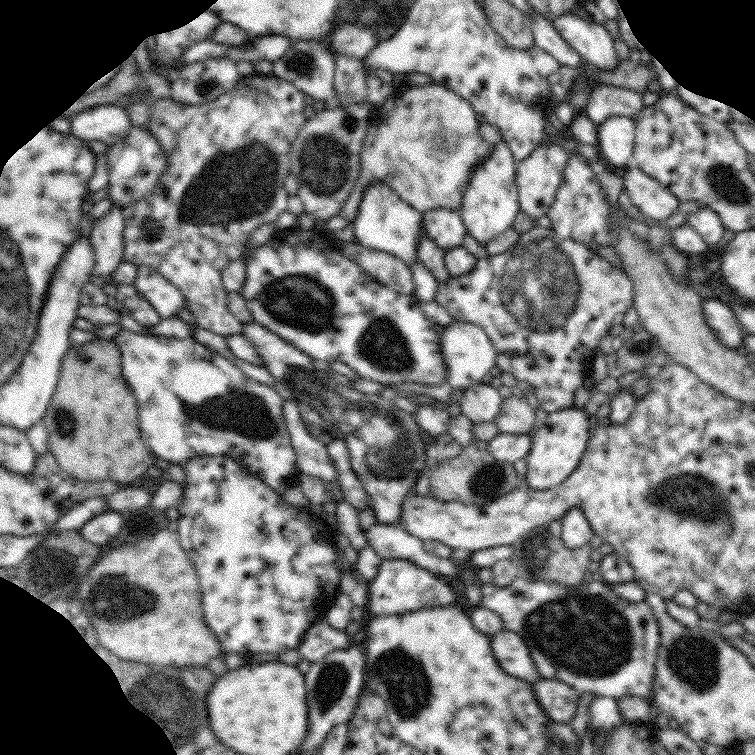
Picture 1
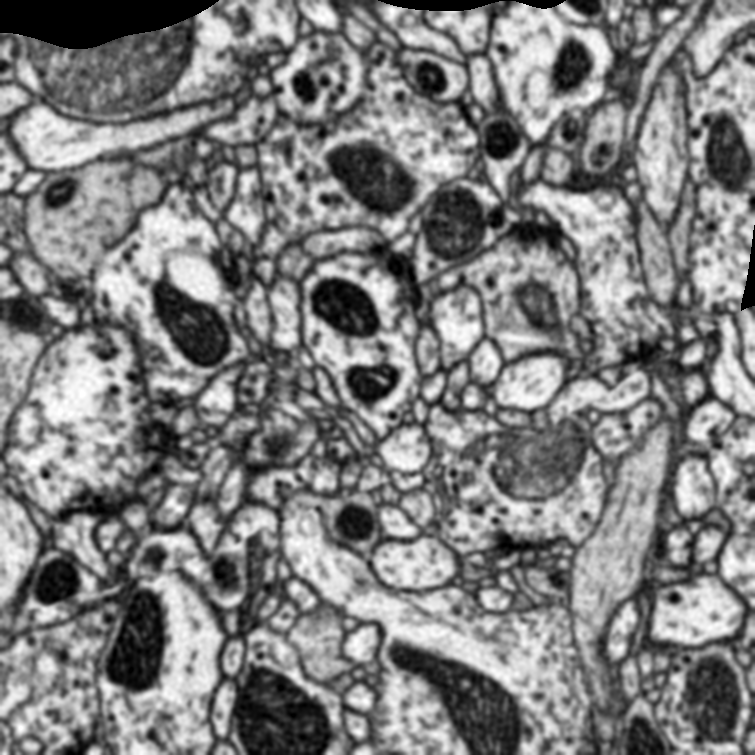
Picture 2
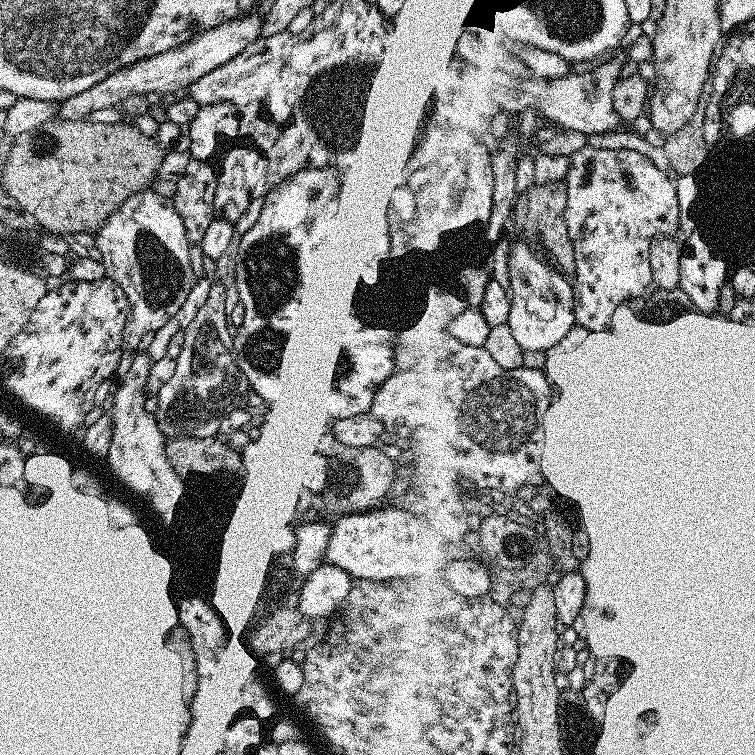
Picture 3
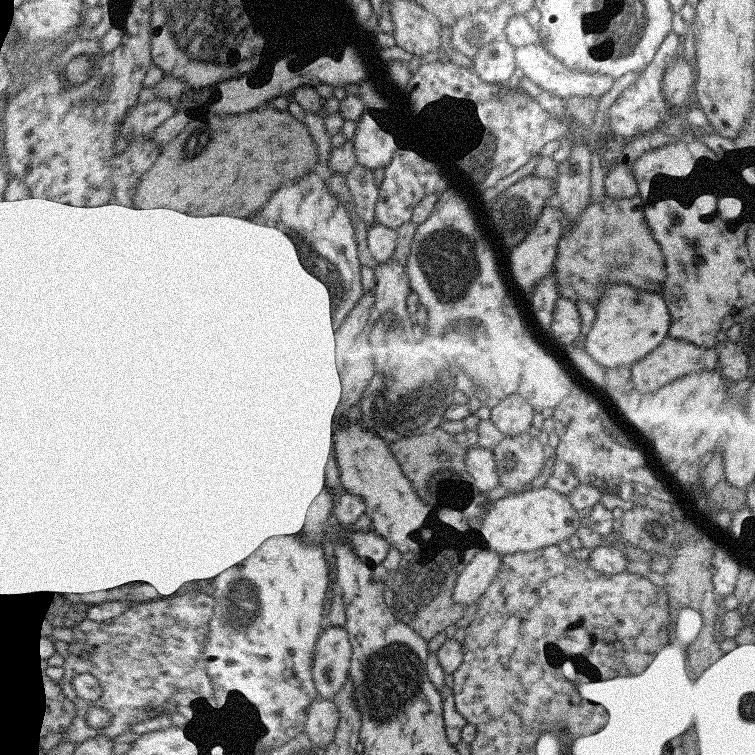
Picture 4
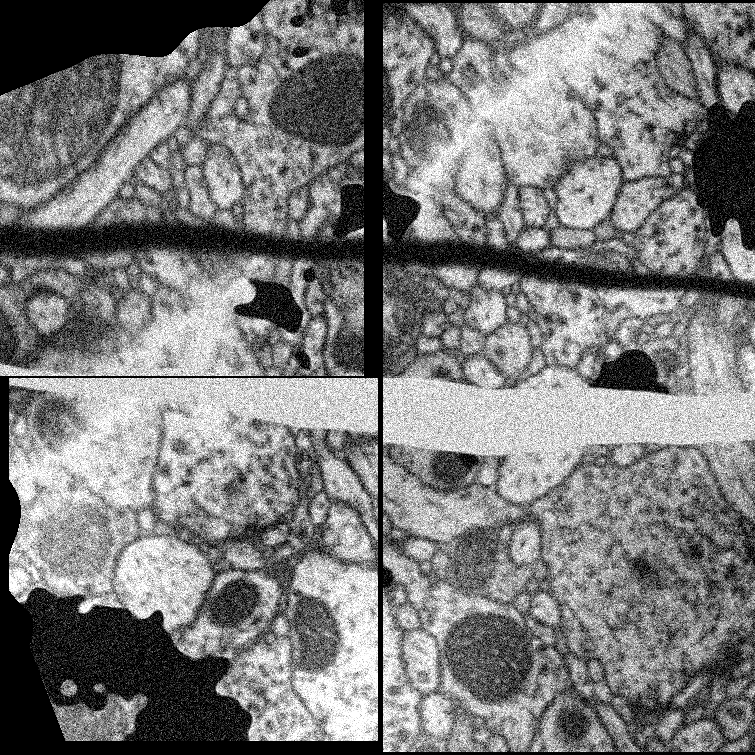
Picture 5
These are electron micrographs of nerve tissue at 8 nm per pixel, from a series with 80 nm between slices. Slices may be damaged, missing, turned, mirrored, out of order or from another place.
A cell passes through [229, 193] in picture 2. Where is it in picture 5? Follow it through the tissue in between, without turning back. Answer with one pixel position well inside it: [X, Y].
[202, 204]

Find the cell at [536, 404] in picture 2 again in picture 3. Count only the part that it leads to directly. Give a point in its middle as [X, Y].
[543, 307]

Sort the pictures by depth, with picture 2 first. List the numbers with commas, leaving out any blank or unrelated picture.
2, 1, 5, 4, 3

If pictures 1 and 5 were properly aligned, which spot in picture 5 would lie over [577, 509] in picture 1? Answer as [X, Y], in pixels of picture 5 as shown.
[531, 535]

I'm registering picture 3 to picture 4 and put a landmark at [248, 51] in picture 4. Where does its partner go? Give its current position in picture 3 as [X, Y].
[72, 75]

